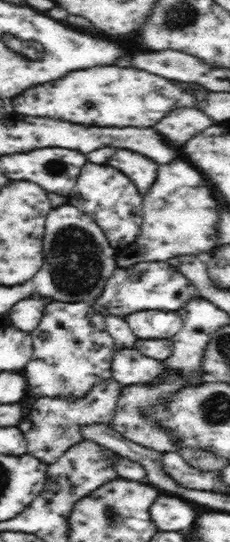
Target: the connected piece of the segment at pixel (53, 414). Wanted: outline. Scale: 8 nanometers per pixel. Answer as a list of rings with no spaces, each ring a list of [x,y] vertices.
[[[110,378],[95,383],[87,394],[79,398],[76,396],[34,397],[28,405],[25,405],[26,418],[32,421],[30,430],[25,433],[27,453],[48,465],[54,463],[67,449],[83,440],[80,427],[94,425],[94,423],[111,423],[122,388],[121,383]]]

